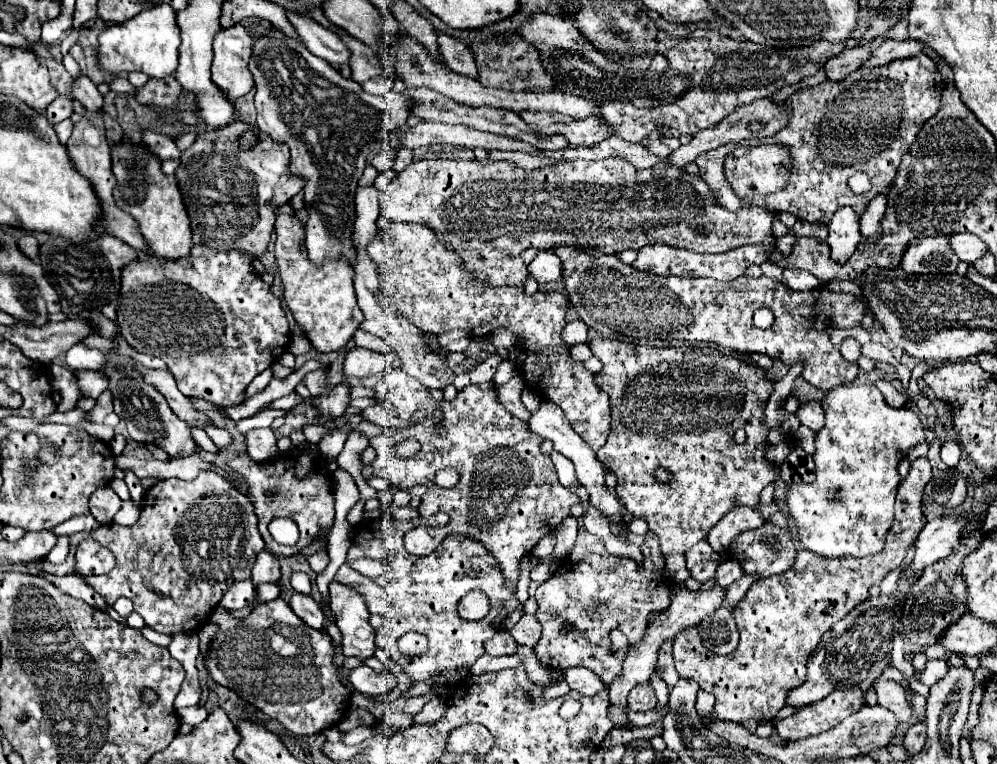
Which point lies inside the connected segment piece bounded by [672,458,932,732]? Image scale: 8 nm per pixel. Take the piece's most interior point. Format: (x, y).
(806, 601)

